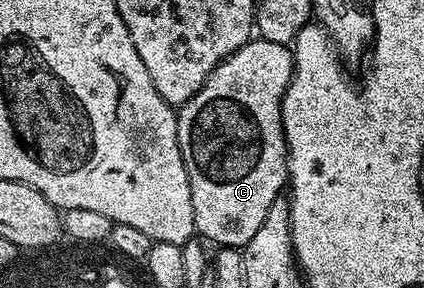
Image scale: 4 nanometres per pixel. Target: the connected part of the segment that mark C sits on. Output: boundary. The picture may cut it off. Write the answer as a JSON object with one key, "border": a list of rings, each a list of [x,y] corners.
{"border":[[[259,36],[254,37],[243,48],[239,48],[231,56],[227,56],[207,76],[203,88],[191,96],[191,100],[184,102],[177,110],[177,139],[179,140],[179,152],[183,156],[183,164],[187,168],[187,180],[191,184],[191,208],[193,209],[193,229],[206,243],[214,242],[217,248],[244,248],[259,232],[267,212],[271,212],[271,204],[275,204],[282,197],[287,186],[289,175],[289,153],[285,143],[283,132],[283,120],[281,119],[281,101],[287,92],[287,84],[293,75],[293,52],[289,46],[283,44],[271,44],[271,40],[263,40]]]}

